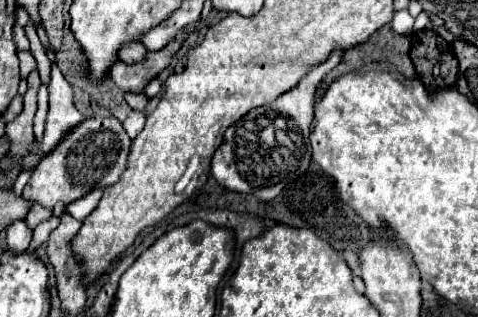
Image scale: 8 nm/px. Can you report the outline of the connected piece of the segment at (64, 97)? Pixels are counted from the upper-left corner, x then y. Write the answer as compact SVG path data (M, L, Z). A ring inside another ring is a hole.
M57 65L51 67L51 79L49 79L47 87L49 87L49 115L47 115L47 123L45 123L43 143L33 145L31 153L23 161L23 169L35 167L37 161L43 155L47 155L63 139L63 135L71 127L79 125L85 119L85 115L81 115L75 109L75 105L73 105L73 87L63 77L63 73L59 71Z

